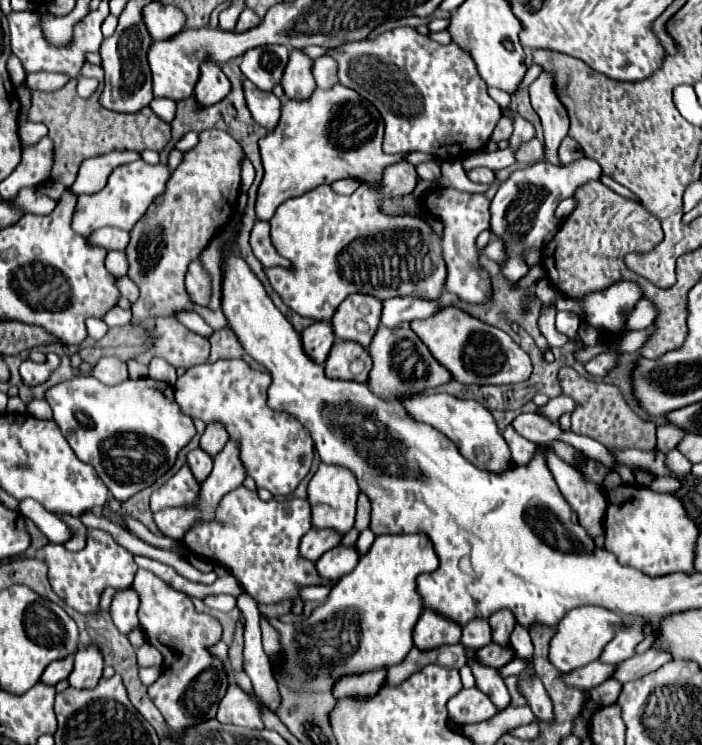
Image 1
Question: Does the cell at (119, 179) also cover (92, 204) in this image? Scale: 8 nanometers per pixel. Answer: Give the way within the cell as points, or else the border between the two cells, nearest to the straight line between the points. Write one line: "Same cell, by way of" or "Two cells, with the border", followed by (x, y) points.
Same cell, by way of (111, 199)

